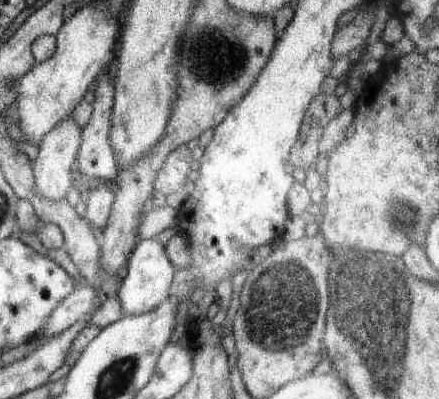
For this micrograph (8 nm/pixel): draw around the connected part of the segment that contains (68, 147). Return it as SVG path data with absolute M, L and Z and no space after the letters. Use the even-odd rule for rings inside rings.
M71 116L62 118L38 142L38 156L31 166L36 179L36 192L46 200L64 200L72 185L77 184L74 162L81 143L83 128Z

